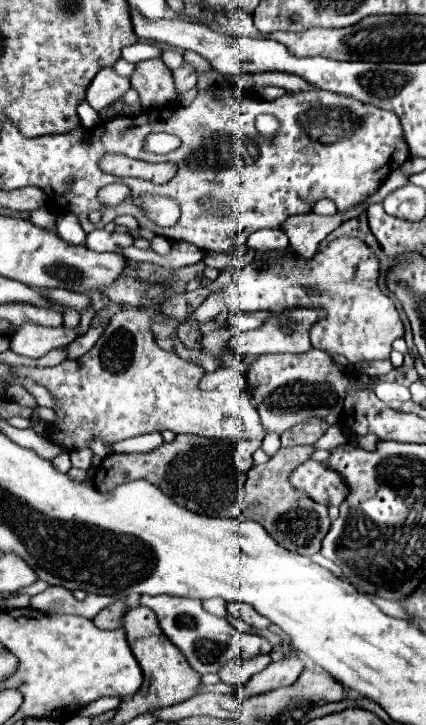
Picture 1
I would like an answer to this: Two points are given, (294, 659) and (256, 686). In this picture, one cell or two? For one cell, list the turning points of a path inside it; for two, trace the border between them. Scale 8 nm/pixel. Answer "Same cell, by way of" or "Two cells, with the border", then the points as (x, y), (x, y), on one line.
Same cell, by way of (275, 670)

